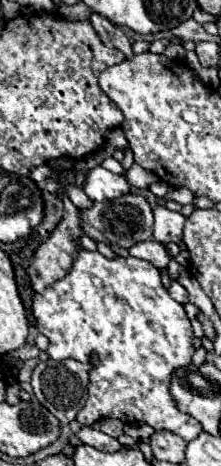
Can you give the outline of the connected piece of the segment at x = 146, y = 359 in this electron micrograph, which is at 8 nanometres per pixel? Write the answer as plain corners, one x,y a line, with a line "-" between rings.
82,248
76,254
70,272
62,280
54,282
40,294
34,294
32,314
36,318
38,332
50,340
46,352
52,360
74,358
90,364
90,356
98,354
100,362
90,370
88,400
76,418
80,424
90,426
104,418
118,418
126,424
148,424
154,432
174,432
186,442
194,440
202,432
200,422
182,414
168,394
172,370
186,366
192,360
194,334
182,304
168,296
156,266
132,256
106,258
96,250
92,252

